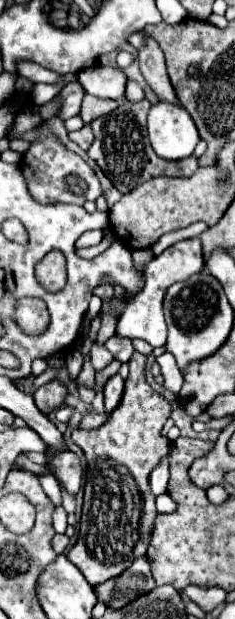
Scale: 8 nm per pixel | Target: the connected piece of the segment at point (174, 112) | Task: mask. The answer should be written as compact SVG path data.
M156 103L148 113L148 137L158 157L178 161L190 157L200 135L184 107Z

